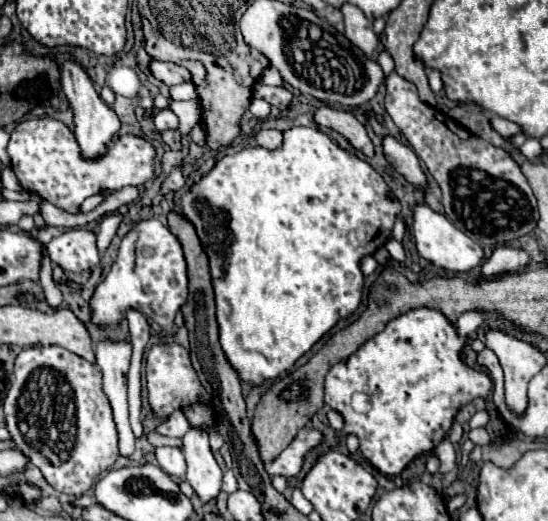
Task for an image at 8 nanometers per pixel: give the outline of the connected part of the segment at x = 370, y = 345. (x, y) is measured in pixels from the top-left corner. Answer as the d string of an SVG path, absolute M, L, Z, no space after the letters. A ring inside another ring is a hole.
M413 309L361 345L345 361L331 367L325 377L325 403L345 419L343 435L359 435L363 457L385 475L399 475L417 455L437 447L445 439L461 405L475 397L487 397L491 379L467 367L460 352L467 335L477 330L483 313L463 313L451 323L441 311ZM363 391L371 399L369 413L351 409L351 395Z

